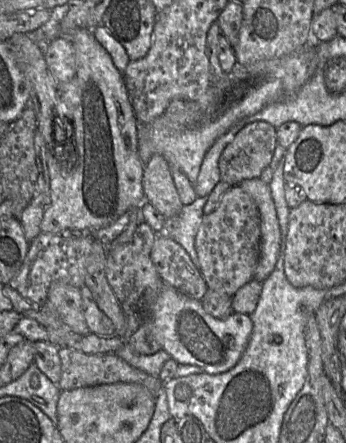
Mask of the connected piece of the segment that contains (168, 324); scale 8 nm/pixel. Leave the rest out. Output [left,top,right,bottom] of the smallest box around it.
[144,285,253,374]

